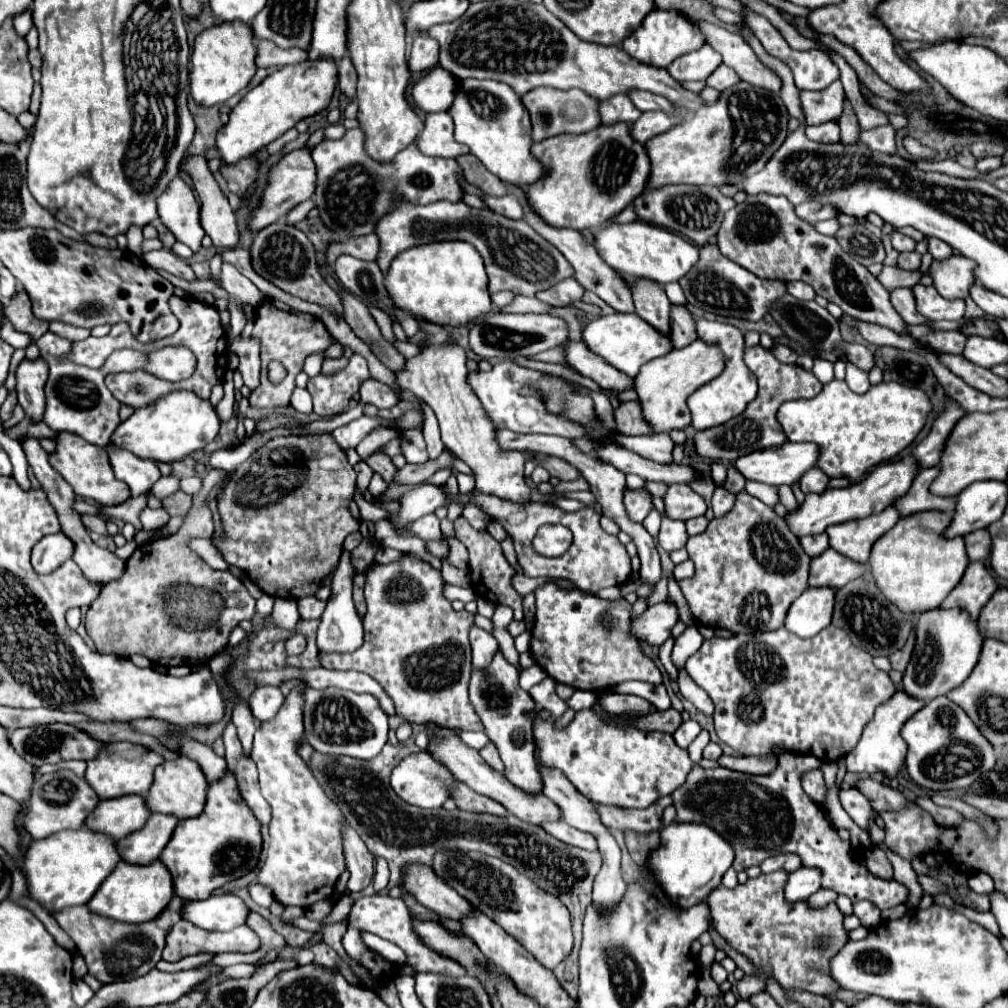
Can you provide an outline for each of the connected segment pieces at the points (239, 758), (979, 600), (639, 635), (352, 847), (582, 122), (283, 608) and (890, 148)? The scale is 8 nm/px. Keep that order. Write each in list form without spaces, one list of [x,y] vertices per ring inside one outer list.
[[[229,720],[227,728],[223,732],[223,740],[225,740],[225,748],[227,748],[227,764],[231,766],[231,770],[237,776],[239,782],[239,790],[243,794],[243,798],[247,800],[249,808],[253,810],[253,814],[261,820],[261,824],[269,824],[271,820],[271,808],[267,804],[267,800],[263,800],[261,790],[259,790],[259,782],[257,782],[257,768],[253,764],[251,758],[245,758],[241,752],[241,744],[237,738],[237,730],[235,724]]]
[[[971,562],[961,578],[961,584],[943,600],[943,608],[965,608],[973,618],[979,618],[981,608],[999,588],[995,572],[987,568],[985,562]]]
[[[661,602],[647,608],[639,618],[631,620],[631,636],[637,642],[647,642],[651,646],[661,646],[669,636],[671,628],[679,620],[677,608]]]
[[[343,824],[341,836],[343,836],[343,848],[345,848],[345,868],[351,874],[347,882],[347,890],[361,892],[365,886],[373,882],[373,874],[375,874],[373,862],[375,860],[369,854],[363,840],[357,836],[357,832],[349,824]]]
[[[535,88],[523,96],[523,104],[527,106],[527,110],[531,114],[533,142],[541,142],[541,140],[557,136],[557,134],[583,134],[601,124],[599,102],[577,88],[573,88],[573,90]]]
[[[275,598],[275,606],[271,612],[271,618],[277,628],[295,628],[299,622],[299,612],[297,612],[297,602],[295,600],[285,600],[285,598]]]
[[[891,124],[877,126],[875,130],[862,132],[859,141],[867,145],[871,150],[895,154],[895,130]]]

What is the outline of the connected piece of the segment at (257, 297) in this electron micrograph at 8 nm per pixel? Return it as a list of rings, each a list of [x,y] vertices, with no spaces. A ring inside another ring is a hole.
[[[223,264],[221,270],[221,284],[225,292],[229,294],[229,316],[231,316],[231,328],[229,328],[229,338],[239,334],[245,326],[245,312],[243,308],[249,304],[253,308],[261,306],[265,296],[247,280],[233,264]]]

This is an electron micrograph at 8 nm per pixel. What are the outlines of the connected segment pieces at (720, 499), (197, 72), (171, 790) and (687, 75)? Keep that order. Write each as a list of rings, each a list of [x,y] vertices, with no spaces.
[[[717,488],[713,498],[711,498],[711,508],[713,508],[715,516],[719,518],[719,516],[723,516],[723,514],[727,514],[731,510],[733,502],[735,502],[735,496],[731,492],[727,492],[725,488]]]
[[[233,20],[203,30],[195,38],[193,54],[191,54],[189,80],[191,80],[191,94],[195,102],[203,106],[215,106],[227,102],[231,96],[243,90],[255,76],[257,70],[255,58],[257,58],[257,42],[251,24]]]
[[[179,756],[171,762],[157,766],[155,782],[153,782],[149,794],[145,796],[145,802],[151,812],[171,814],[171,816],[177,816],[179,820],[185,820],[185,818],[193,818],[199,812],[203,812],[205,800],[207,800],[207,788],[209,788],[209,784],[205,780],[201,766],[185,756]]]
[[[709,44],[703,48],[683,54],[681,58],[673,60],[673,64],[667,66],[667,72],[677,80],[707,80],[715,68],[721,64],[721,54],[715,52]]]

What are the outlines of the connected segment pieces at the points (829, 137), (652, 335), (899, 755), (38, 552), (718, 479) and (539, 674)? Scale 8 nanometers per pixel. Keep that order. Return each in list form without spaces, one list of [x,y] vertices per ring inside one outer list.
[[[825,122],[821,126],[807,126],[807,136],[813,142],[837,142],[839,140],[839,124],[837,122]]]
[[[609,314],[609,316],[599,316],[591,320],[583,328],[583,342],[593,354],[601,356],[609,366],[617,368],[619,372],[625,372],[631,378],[637,376],[643,364],[671,350],[669,336],[657,336],[657,332],[653,332],[653,328],[649,328],[649,324],[645,324],[635,314]]]
[[[901,686],[897,688],[897,692],[881,706],[875,708],[875,716],[873,720],[863,728],[863,736],[859,740],[859,744],[855,746],[853,752],[849,752],[845,756],[847,760],[847,770],[849,772],[857,772],[857,774],[873,774],[873,772],[883,772],[891,778],[891,786],[897,788],[897,772],[905,762],[905,754],[907,754],[907,744],[901,738],[901,726],[915,714],[919,712],[923,706],[927,704],[927,700],[919,700],[909,696],[905,690],[901,690]]]
[[[63,532],[49,534],[33,548],[31,564],[37,574],[49,574],[59,568],[65,560],[69,560],[73,556],[73,550],[75,544]]]
[[[721,462],[711,464],[712,480],[716,487],[723,487],[727,477],[727,467]]]
[[[533,664],[531,668],[527,668],[527,670],[521,672],[521,688],[523,688],[523,690],[529,690],[531,686],[539,684],[539,682],[545,680],[545,678],[547,678],[547,672],[545,672],[541,666]]]

